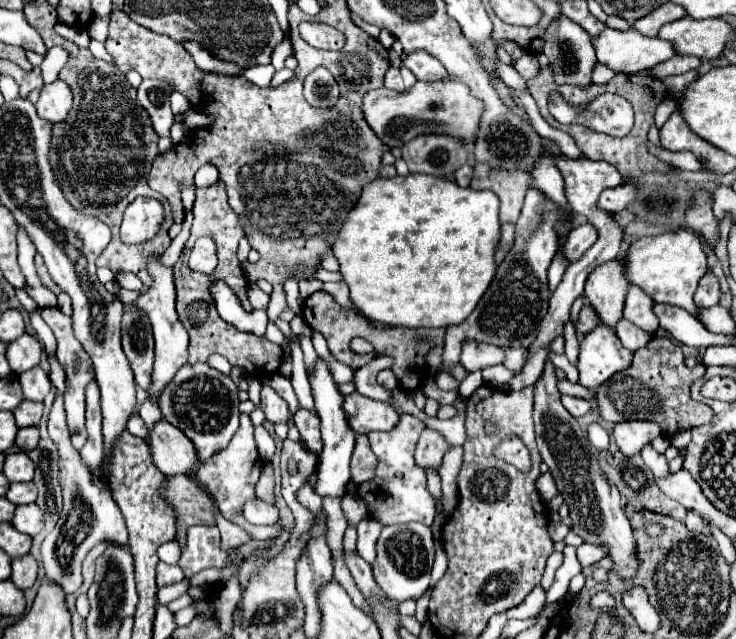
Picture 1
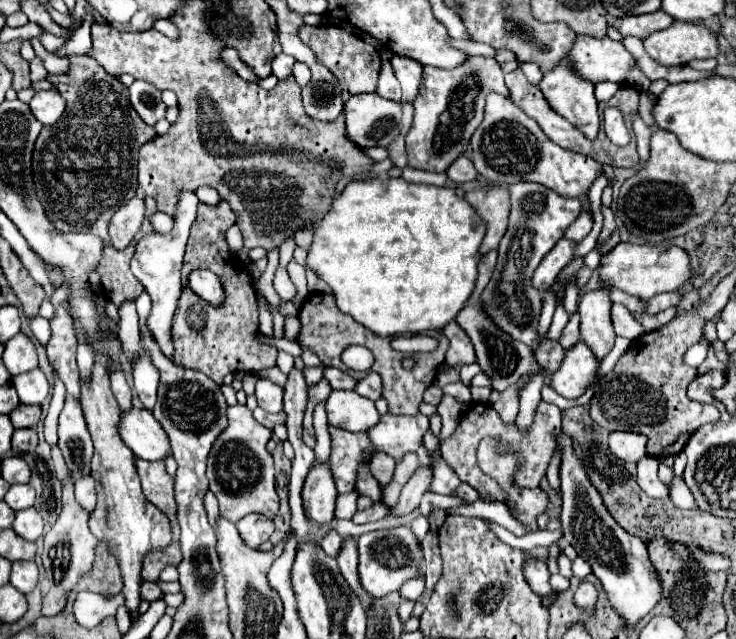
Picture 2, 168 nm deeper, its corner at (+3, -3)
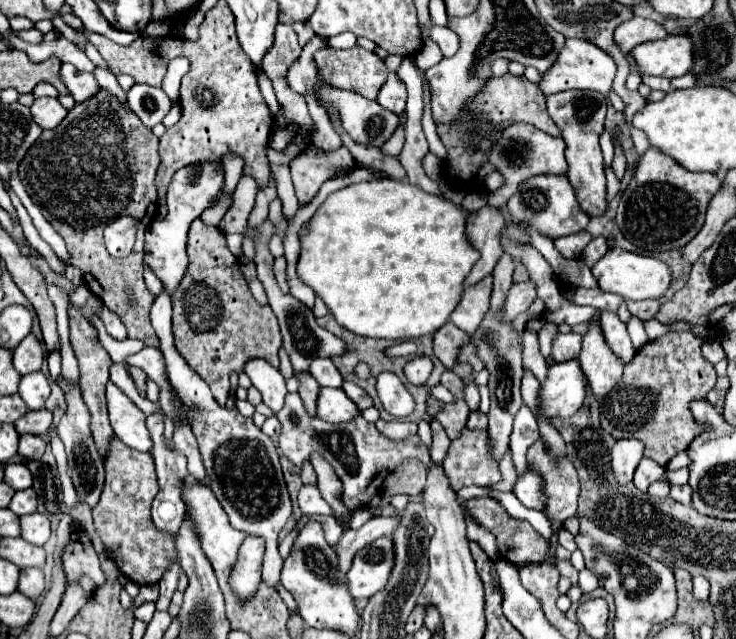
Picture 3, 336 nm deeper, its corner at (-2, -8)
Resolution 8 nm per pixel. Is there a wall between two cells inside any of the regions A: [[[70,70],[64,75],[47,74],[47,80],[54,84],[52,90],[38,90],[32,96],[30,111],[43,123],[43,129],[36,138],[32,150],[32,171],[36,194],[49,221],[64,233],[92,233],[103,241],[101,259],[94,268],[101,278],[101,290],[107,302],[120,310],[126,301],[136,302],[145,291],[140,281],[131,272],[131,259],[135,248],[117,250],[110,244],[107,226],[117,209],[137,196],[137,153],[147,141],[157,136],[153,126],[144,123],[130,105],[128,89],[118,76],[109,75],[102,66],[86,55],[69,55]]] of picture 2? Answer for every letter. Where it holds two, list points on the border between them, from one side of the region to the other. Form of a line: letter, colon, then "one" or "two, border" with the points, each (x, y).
A: two, border (54, 88), (64, 99), (65, 108), (54, 124), (43, 126)

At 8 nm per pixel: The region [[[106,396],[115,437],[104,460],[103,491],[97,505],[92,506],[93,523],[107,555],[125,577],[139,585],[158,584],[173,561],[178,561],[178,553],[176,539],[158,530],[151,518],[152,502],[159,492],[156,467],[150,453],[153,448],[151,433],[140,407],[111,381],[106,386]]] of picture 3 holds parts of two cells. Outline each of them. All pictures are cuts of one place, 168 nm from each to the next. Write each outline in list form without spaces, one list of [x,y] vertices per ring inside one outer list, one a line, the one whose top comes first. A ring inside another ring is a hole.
[[[111,381],[106,386],[106,396],[109,421],[115,437],[133,450],[150,453],[153,442],[146,425],[146,415],[140,407]]]
[[[114,437],[104,460],[104,470],[103,491],[97,505],[92,506],[92,517],[106,553],[119,571],[135,584],[158,584],[173,561],[178,561],[178,553],[176,539],[158,530],[151,518],[152,502],[159,492],[153,456],[133,450]]]

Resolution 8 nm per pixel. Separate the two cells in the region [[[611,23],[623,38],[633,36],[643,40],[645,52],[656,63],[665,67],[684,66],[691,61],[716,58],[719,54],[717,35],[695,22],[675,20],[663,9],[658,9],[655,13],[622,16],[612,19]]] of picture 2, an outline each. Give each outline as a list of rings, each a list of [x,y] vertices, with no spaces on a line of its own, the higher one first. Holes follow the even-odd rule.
[[[658,9],[655,13],[622,16],[612,19],[611,23],[620,33],[622,37],[633,36],[637,39],[644,40],[655,31],[668,29],[674,24],[674,18],[663,9]]]
[[[674,20],[668,29],[655,31],[643,40],[644,50],[662,66],[684,66],[695,60],[716,58],[717,35],[695,22]]]

